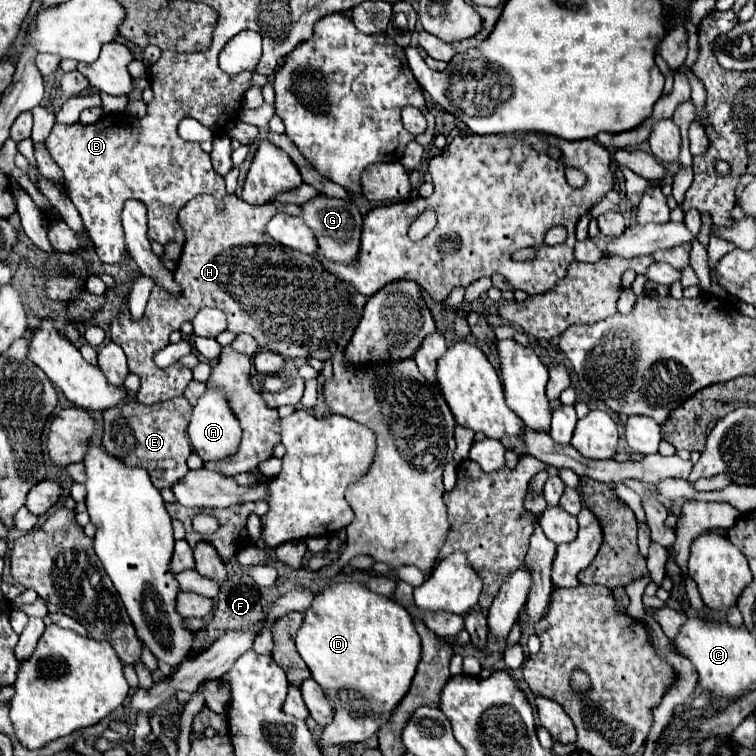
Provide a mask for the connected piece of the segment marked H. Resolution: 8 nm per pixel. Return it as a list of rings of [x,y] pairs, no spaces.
[[[199,195],[179,211],[179,224],[185,231],[185,247],[177,261],[177,269],[173,271],[173,279],[181,285],[181,295],[173,297],[171,293],[165,293],[165,289],[153,287],[145,307],[145,315],[139,321],[131,319],[129,305],[123,303],[119,313],[111,321],[111,329],[109,329],[111,341],[121,345],[127,355],[129,371],[139,375],[141,379],[141,387],[137,391],[139,403],[153,405],[153,403],[183,395],[185,385],[191,381],[191,369],[177,366],[177,363],[167,369],[159,369],[153,363],[153,355],[155,351],[163,349],[169,343],[171,333],[181,329],[185,321],[191,321],[201,307],[221,309],[227,315],[229,331],[237,335],[247,333],[259,343],[259,347],[275,351],[283,357],[307,359],[309,347],[311,347],[311,357],[319,361],[327,361],[333,357],[333,353],[345,349],[361,319],[367,297],[357,293],[351,285],[345,285],[337,277],[329,275],[323,269],[323,265],[311,255],[305,257],[301,251],[275,249],[275,241],[265,233],[265,225],[275,213],[281,213],[281,211],[299,215],[301,209],[297,205],[249,205],[237,195],[225,195],[223,207],[217,209],[213,197]]]

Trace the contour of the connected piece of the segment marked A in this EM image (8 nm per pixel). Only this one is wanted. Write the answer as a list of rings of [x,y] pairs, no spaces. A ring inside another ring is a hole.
[[[207,389],[199,399],[197,405],[193,407],[191,413],[191,421],[189,421],[189,439],[191,445],[195,449],[195,453],[203,459],[203,461],[215,461],[215,459],[223,459],[229,457],[231,453],[237,451],[239,441],[241,441],[241,427],[239,427],[239,419],[233,413],[229,399],[225,397],[225,389]]]

